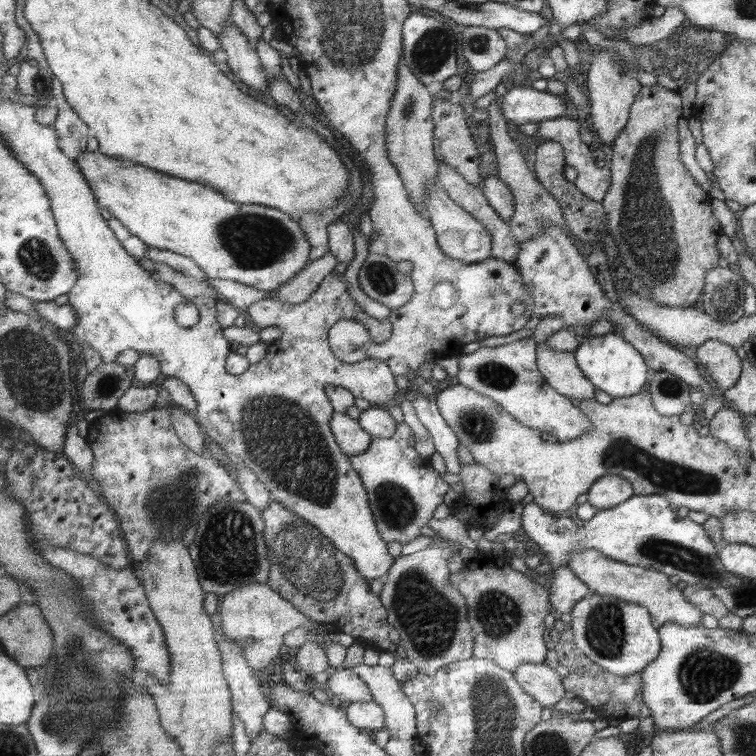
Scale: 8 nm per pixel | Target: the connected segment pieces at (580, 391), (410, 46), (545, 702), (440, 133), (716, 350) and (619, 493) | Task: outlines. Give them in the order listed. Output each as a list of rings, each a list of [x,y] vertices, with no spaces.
[[[541,341],[536,344],[536,364],[557,394],[579,401],[594,398],[595,386],[576,365],[574,353],[557,351]]]
[[[413,11],[412,15],[409,15],[404,20],[403,24],[403,49],[402,63],[411,69],[411,71],[417,77],[417,80],[426,86],[430,82],[443,82],[456,75],[455,71],[455,49],[459,47],[459,32],[455,28],[461,28],[461,26],[455,26],[451,19],[443,18],[443,16],[435,16],[435,12],[421,12]]]
[[[543,663],[521,664],[513,672],[517,684],[544,708],[552,708],[563,696],[559,674]]]
[[[432,98],[432,117],[435,121],[435,129],[433,130],[432,145],[435,149],[436,161],[441,161],[445,165],[455,169],[457,174],[463,178],[465,182],[477,186],[479,182],[479,174],[477,174],[477,150],[475,150],[475,142],[471,140],[467,122],[465,122],[465,112],[461,106],[457,106],[455,99],[440,100]]]
[[[707,339],[694,353],[700,368],[705,368],[717,384],[717,389],[724,391],[736,383],[741,372],[741,360],[731,345],[717,339]]]
[[[603,475],[589,487],[586,501],[597,508],[605,510],[624,503],[632,494],[632,485],[624,477],[617,475]]]

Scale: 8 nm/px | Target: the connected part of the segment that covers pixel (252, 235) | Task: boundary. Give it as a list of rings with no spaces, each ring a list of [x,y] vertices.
[[[75,149],[77,168],[80,169],[81,176],[87,181],[89,188],[92,189],[93,196],[96,199],[98,207],[105,208],[112,218],[120,221],[128,231],[139,238],[147,247],[153,247],[159,250],[166,250],[175,254],[182,254],[193,262],[204,272],[207,281],[217,284],[219,280],[232,280],[245,286],[250,286],[262,291],[275,292],[276,288],[283,284],[286,280],[292,278],[299,272],[306,264],[306,258],[309,252],[309,243],[306,241],[305,234],[301,231],[301,222],[292,218],[288,214],[280,212],[279,209],[267,208],[265,205],[258,204],[239,204],[229,201],[222,193],[215,192],[211,188],[205,188],[201,184],[193,184],[193,182],[185,182],[185,180],[177,180],[165,174],[159,174],[155,170],[149,170],[143,166],[139,166],[136,162],[130,160],[119,160],[113,157],[103,156],[103,154],[94,152],[87,152],[87,150],[79,151]]]

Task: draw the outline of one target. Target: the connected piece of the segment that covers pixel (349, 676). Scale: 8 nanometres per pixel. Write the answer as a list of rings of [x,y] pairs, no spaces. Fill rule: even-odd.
[[[351,669],[331,670],[324,688],[329,696],[335,696],[347,704],[372,701],[372,694],[369,693],[367,685]]]

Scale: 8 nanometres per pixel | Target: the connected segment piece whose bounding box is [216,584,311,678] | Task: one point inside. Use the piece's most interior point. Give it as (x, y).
(255, 617)

